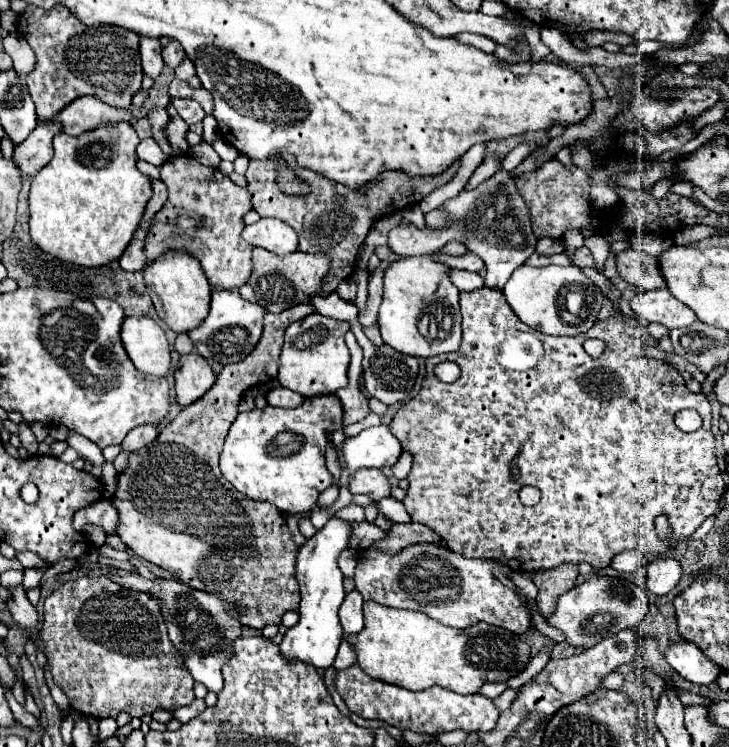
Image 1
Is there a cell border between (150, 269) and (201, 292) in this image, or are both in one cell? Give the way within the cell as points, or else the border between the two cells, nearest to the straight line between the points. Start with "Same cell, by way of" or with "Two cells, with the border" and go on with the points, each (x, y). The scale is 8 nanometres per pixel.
Same cell, by way of (188, 283)

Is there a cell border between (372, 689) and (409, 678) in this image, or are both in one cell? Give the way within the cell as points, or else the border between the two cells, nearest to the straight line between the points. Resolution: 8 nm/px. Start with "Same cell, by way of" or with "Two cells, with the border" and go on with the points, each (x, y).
Two cells, with the border (356, 663), (369, 676), (386, 683), (395, 684), (395, 686), (402, 686), (407, 690), (423, 691), (433, 686), (440, 686), (462, 695), (479, 693)

